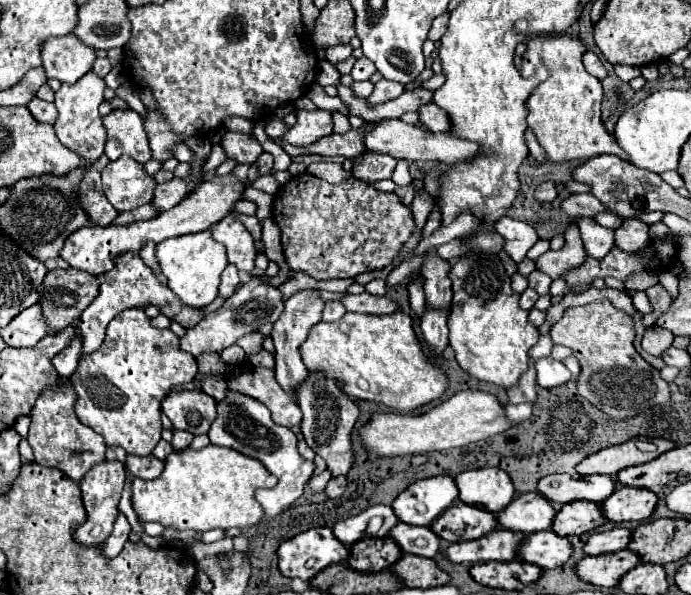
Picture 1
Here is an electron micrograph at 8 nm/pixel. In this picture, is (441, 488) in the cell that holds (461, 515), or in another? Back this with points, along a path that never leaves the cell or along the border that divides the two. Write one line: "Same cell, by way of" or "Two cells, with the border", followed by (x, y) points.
Two cells, with the border (430, 526), (440, 515), (442, 515), (442, 513), (445, 513), (448, 510), (448, 507), (451, 507), (455, 503), (455, 500), (458, 499)

